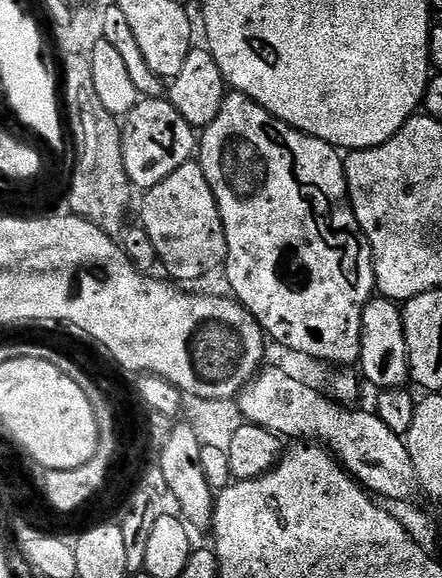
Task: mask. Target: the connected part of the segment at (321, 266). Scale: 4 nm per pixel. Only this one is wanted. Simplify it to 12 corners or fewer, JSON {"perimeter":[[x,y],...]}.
{"perimeter":[[227,93],[196,161],[230,294],[358,362],[374,257],[335,147]]}

